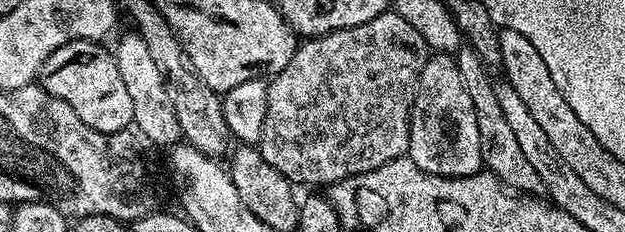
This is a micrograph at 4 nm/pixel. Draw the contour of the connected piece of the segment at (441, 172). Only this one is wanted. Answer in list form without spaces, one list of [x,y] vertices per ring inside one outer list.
[[[447,52],[431,54],[418,74],[410,107],[409,149],[406,155],[418,169],[446,178],[474,176],[483,170],[475,106],[464,86],[457,60]]]

